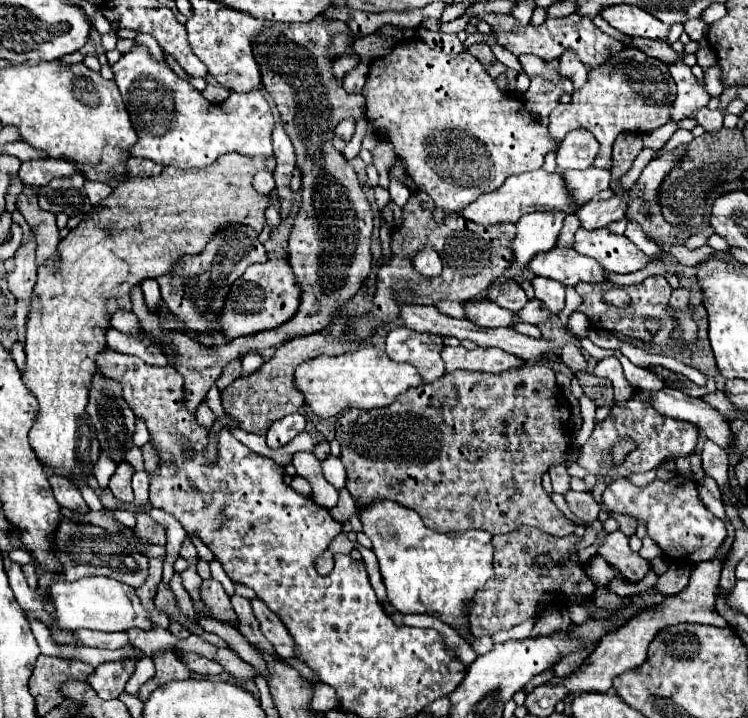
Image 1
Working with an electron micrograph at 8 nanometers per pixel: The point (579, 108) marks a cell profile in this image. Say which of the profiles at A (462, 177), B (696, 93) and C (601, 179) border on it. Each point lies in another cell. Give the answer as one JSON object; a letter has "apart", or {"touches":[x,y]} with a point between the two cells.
{"A":{"touches":[551,135]},"B":{"touches":[676,90]},"C":{"touches":[601,168]}}

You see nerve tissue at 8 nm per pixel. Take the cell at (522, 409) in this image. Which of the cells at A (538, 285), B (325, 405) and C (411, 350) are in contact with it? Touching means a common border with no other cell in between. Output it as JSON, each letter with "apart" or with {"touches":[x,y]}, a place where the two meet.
{"A":"apart","B":{"touches":[370,408]},"C":{"touches":[434,380]}}

